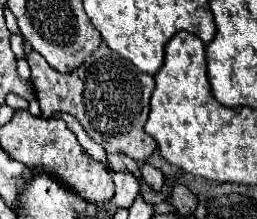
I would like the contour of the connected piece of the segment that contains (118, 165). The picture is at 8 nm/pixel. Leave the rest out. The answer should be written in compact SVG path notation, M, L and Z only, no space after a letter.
M108 153L106 159L108 159L108 165L112 167L112 173L116 173L116 171L126 171L126 169L128 169L128 171L134 171L136 175L140 175L136 161L130 159L130 157L124 155L124 153Z

